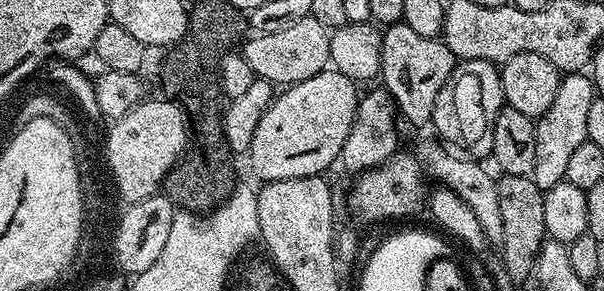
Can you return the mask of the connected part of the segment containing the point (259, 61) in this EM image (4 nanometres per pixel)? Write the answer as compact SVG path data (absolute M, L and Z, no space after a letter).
M311 16L297 19L297 23L292 23L282 31L260 33L252 38L252 41L241 49L245 63L253 67L256 78L270 81L275 87L296 85L305 79L313 79L313 75L317 75L331 64L329 55L331 30L317 23L317 19Z

